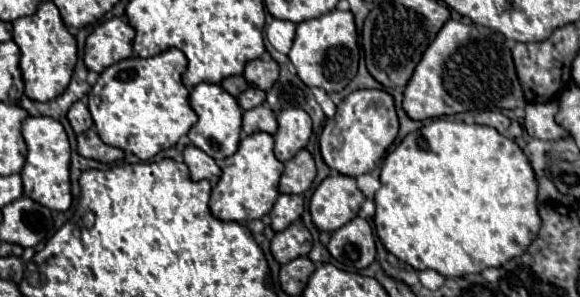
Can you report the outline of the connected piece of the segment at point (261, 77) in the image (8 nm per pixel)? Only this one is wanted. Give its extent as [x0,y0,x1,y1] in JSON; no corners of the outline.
[244,59,280,91]

